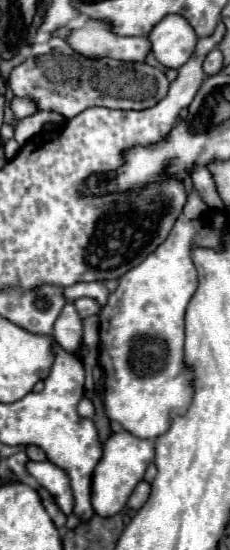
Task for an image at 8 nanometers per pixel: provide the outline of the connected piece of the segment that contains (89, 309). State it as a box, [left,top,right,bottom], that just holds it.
[75,298,99,320]

